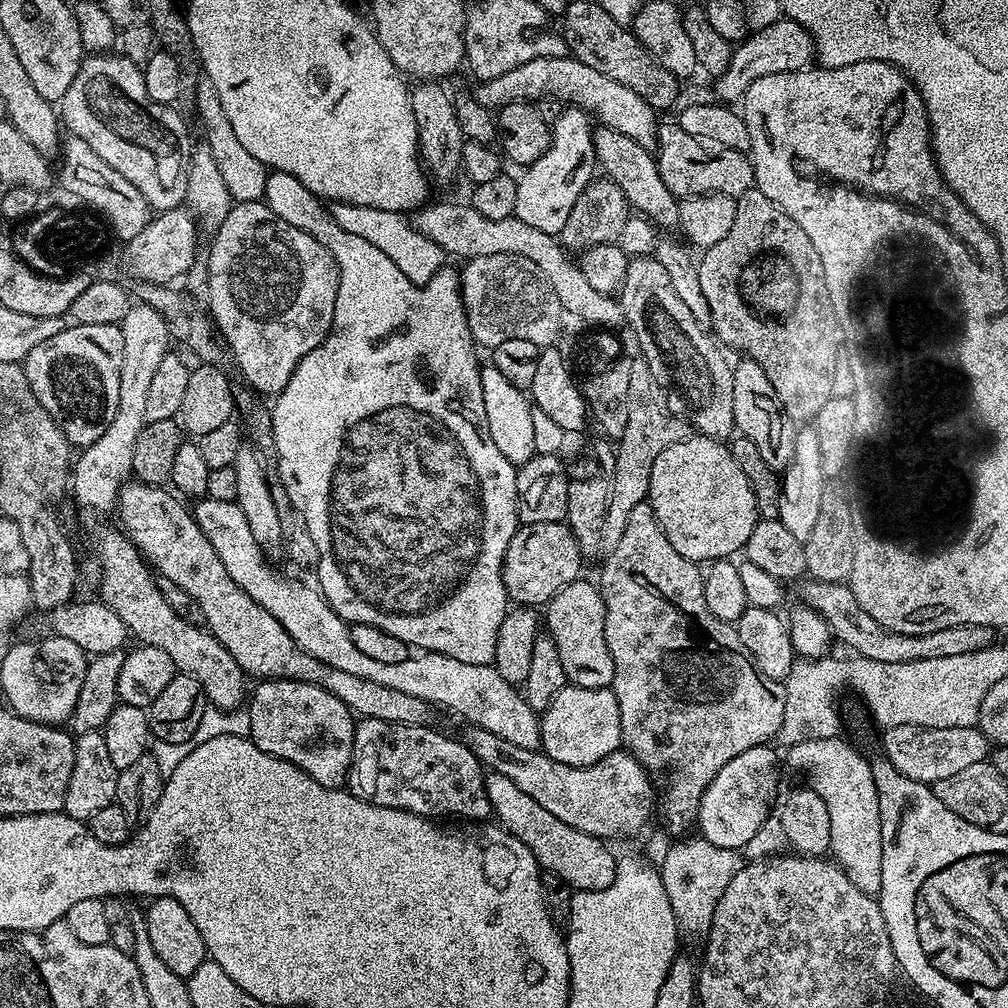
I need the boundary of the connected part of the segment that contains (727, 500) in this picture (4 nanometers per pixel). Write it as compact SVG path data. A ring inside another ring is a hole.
M699 434L674 442L674 446L666 446L666 450L658 454L654 470L650 474L647 503L652 505L652 512L666 538L670 538L670 546L674 546L674 550L678 550L682 558L697 562L735 557L735 552L739 553L750 538L758 519L754 490L750 490L746 474L742 474L738 462L734 462L731 447L727 443Z

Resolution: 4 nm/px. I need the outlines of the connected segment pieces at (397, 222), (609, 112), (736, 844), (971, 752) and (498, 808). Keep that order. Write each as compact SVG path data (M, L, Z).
M353 204L333 205L333 216L338 226L348 234L355 234L366 242L373 243L385 254L406 278L415 284L425 284L445 265L446 254L437 243L416 230L413 223L403 215L390 210L378 210L377 207L354 206Z
M571 54L534 58L530 62L522 62L522 66L514 66L514 70L506 70L506 74L498 74L498 78L479 81L475 86L476 101L490 110L499 110L514 102L535 102L548 96L565 105L584 109L603 127L624 134L643 148L652 150L656 147L657 109L651 108L646 98L634 94L630 86L622 86L622 82L606 78L606 74L586 66L586 62L578 62Z
M760 745L744 750L737 757L726 762L713 782L703 792L702 802L699 803L699 818L697 829L706 841L722 848L742 850L756 832L762 828L764 822L770 818L772 802L780 780L780 756L771 749L771 745Z
M894 726L883 729L884 752L883 759L894 766L906 778L920 780L926 785L937 784L942 778L974 766L974 762L988 760L990 756L990 741L980 731L974 728L923 728L922 726Z
M489 771L484 777L486 794L490 798L492 816L498 821L499 827L505 828L511 836L518 838L532 851L537 864L550 874L558 874L562 882L577 892L593 892L606 890L616 877L617 853L612 853L607 843L599 836L591 836L582 830L574 830L574 826L566 826L566 822L554 818L550 810L538 806L530 794L525 794L502 774Z

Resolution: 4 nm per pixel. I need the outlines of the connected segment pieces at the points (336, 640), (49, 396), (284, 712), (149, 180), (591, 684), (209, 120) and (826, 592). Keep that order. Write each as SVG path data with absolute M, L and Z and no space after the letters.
M200 498L195 501L194 515L202 534L210 538L210 546L214 546L214 554L222 560L222 566L226 568L226 574L230 576L238 587L250 594L262 610L268 610L282 624L286 634L294 638L294 642L306 654L318 658L318 662L326 662L326 666L334 666L334 670L343 670L345 674L354 674L357 678L366 678L369 682L378 682L378 686L391 686L393 690L403 690L414 698L422 698L427 704L449 708L457 712L464 720L469 720L469 725L490 730L490 734L498 734L498 738L506 738L506 742L514 742L514 746L526 746L533 750L540 748L540 718L539 715L524 699L521 689L517 685L510 684L498 674L498 670L492 664L471 664L470 662L458 662L458 658L450 658L446 654L421 651L419 654L410 654L406 662L378 662L362 654L358 646L354 646L354 638L350 638L350 625L329 606L327 600L311 583L303 584L300 580L287 580L284 576L276 576L274 569L268 565L264 557L265 549L254 538L246 523L246 514L242 514L239 504L235 502L218 502Z
M72 324L54 334L54 338L46 338L46 342L34 346L34 350L30 350L30 354L22 362L22 367L34 398L60 427L69 445L76 447L77 444L77 449L83 450L98 442L98 438L102 438L106 426L110 426L114 418L114 410L118 410L118 382L122 374L123 361L122 330L118 324Z
M261 679L256 689L251 689L250 699L246 704L246 711L250 716L250 730L248 736L258 746L258 750L262 750L271 756L280 756L283 760L288 760L294 766L301 768L306 774L310 774L310 778L314 778L314 782L322 782L322 786L327 788L344 788L348 779L348 771L350 770L350 762L352 761L352 751L354 750L354 734L358 723L357 717L344 705L338 698L334 698L334 694L330 694L326 690L322 690L317 684L308 684L304 680L266 680Z
M92 54L80 61L78 74L74 74L74 82L70 82L70 90L66 90L63 101L58 108L59 115L62 117L63 127L71 135L82 138L82 142L86 142L86 146L90 146L90 150L94 150L94 154L98 154L98 158L102 158L102 162L114 166L114 170L118 170L118 174L122 174L122 178L126 178L126 182L130 182L130 186L134 186L134 190L138 190L138 194L142 194L142 198L146 198L146 202L157 213L165 212L171 208L179 208L188 198L186 174L188 173L188 157L191 156L194 147L193 141L188 141L188 128L184 125L185 117L177 112L176 109L162 106L158 102L154 102L154 98L150 98L150 94L146 90L146 82L144 81L141 65L128 60L123 54L112 55Z
M584 579L570 582L548 601L546 632L558 646L558 658L562 658L562 670L566 670L568 684L577 684L580 688L607 688L614 678L614 658L610 658L606 646L604 603L599 587Z
M202 76L195 90L195 115L198 114L200 126L204 136L203 141L210 146L214 160L221 171L222 180L229 190L233 201L240 203L242 201L256 201L264 197L266 178L268 177L268 169L262 162L258 161L254 155L246 150L246 146L242 146L235 137L234 130L231 129L231 123L226 118L226 112L222 109L221 99L214 87L214 82L210 82L208 77Z
M809 579L804 588L803 603L813 608L828 624L831 635L841 640L849 649L849 653L865 656L874 662L922 662L926 658L950 658L953 654L972 654L974 650L991 648L997 643L997 629L985 624L963 624L962 626L946 626L946 630L934 630L930 634L898 634L870 618L862 606L858 606L858 598L854 598L851 587L847 583L831 584L821 580Z

